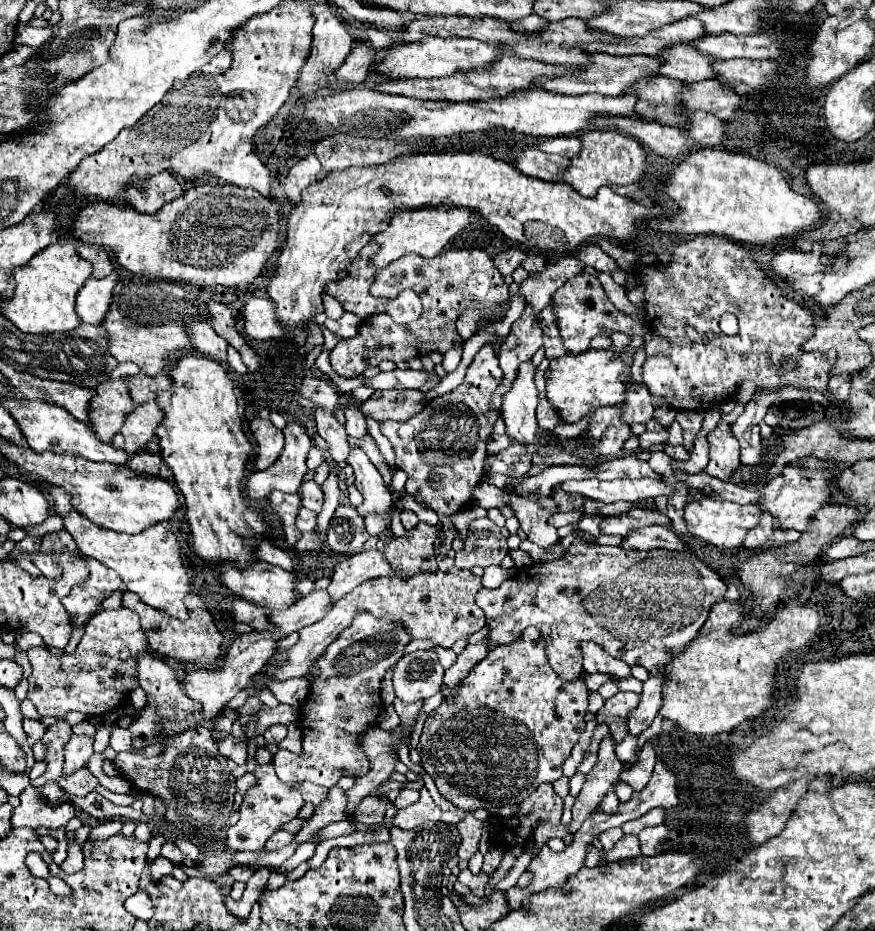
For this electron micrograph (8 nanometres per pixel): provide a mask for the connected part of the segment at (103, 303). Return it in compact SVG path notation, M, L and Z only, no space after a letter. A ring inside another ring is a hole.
M112 271L104 279L88 279L86 285L78 291L76 311L84 323L102 323L108 313L108 305L112 303L112 289L118 283L118 273Z

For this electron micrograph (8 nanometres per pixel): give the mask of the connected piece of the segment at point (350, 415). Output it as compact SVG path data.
M346 403L344 415L346 415L346 431L350 437L364 437L368 433L368 425L364 421L364 415L360 413L360 405Z

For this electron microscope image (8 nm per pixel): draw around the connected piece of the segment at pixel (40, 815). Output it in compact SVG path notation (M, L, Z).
M29 785L19 796L20 805L12 813L12 827L46 827L60 829L75 816L74 806L67 802L53 808L34 785Z

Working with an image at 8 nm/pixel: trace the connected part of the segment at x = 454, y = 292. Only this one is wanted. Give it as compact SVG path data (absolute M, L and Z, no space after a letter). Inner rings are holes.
M456 249L430 259L416 257L416 253L408 253L392 261L386 269L380 269L370 291L374 297L394 299L404 289L414 289L416 295L422 299L424 311L420 319L408 325L394 323L394 319L386 313L364 319L358 327L356 337L340 341L330 351L332 369L340 377L350 379L354 375L360 375L370 365L374 367L386 359L400 363L410 361L412 357L422 357L430 351L446 353L454 345L464 343L456 329L456 321L466 309L482 309L500 315L500 311L508 311L510 307L508 285L504 283L504 277L496 271L492 257L482 249Z

